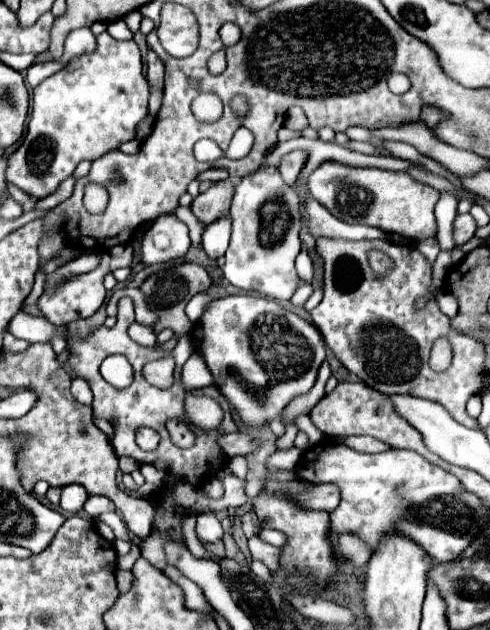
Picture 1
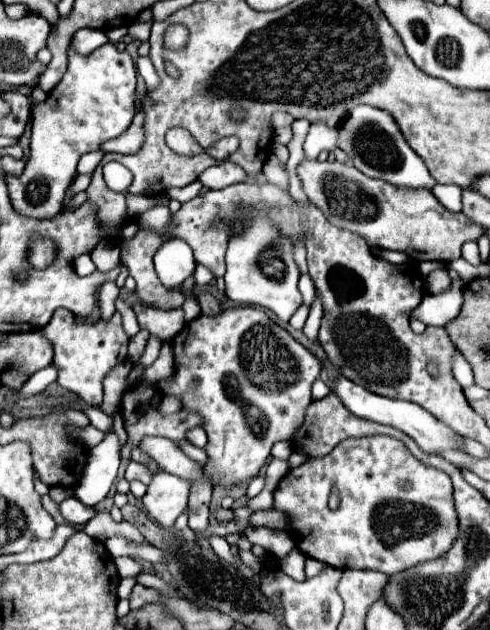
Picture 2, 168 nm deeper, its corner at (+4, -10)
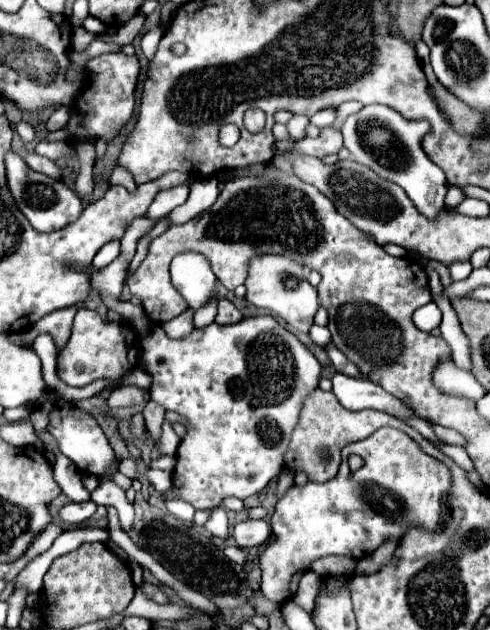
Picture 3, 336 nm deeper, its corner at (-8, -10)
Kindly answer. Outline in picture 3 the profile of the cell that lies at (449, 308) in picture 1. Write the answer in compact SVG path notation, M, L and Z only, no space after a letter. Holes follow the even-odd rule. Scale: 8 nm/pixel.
M428 303L428 305L424 305L424 307L420 307L416 313L414 313L414 323L416 323L416 327L418 329L422 329L422 331L432 331L432 329L436 329L438 325L440 325L440 321L442 321L442 313L440 313L440 309L436 307L436 303Z

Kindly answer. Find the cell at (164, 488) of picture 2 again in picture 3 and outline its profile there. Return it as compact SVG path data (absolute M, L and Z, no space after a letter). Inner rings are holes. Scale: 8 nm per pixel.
M256 315L256 317L244 317L240 323L234 325L208 325L202 329L194 329L188 337L184 339L170 339L162 327L154 327L150 337L142 339L140 345L140 365L146 367L146 371L152 377L152 387L150 387L150 399L160 403L164 409L168 411L176 411L182 417L186 417L190 421L190 429L184 437L184 441L180 443L178 451L176 451L176 467L172 471L172 487L168 491L164 491L164 499L172 501L172 499L182 499L190 505L194 505L194 509L212 509L218 507L226 497L236 497L236 499L246 499L254 493L260 493L274 477L278 477L278 473L284 467L284 453L288 449L292 431L300 419L300 407L306 399L306 395L310 395L312 391L318 389L318 381L322 375L322 365L320 361L312 355L312 351L296 337L292 335L288 329L284 329L272 315Z

